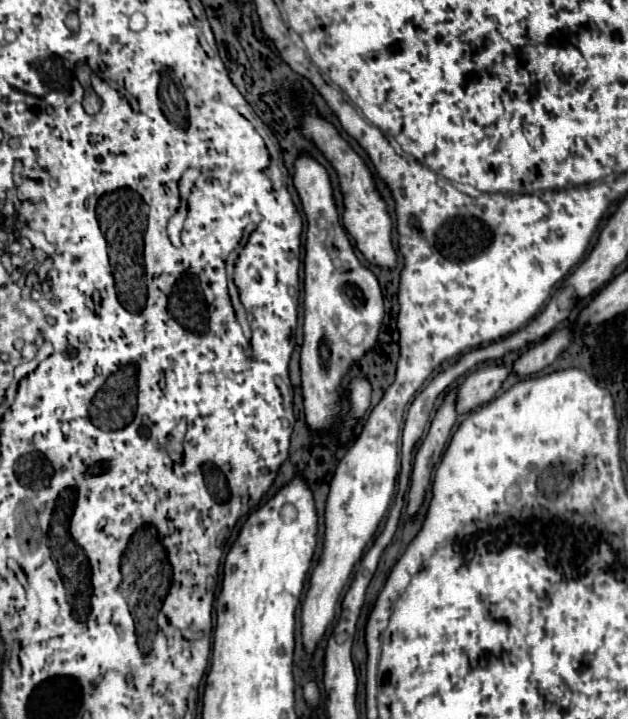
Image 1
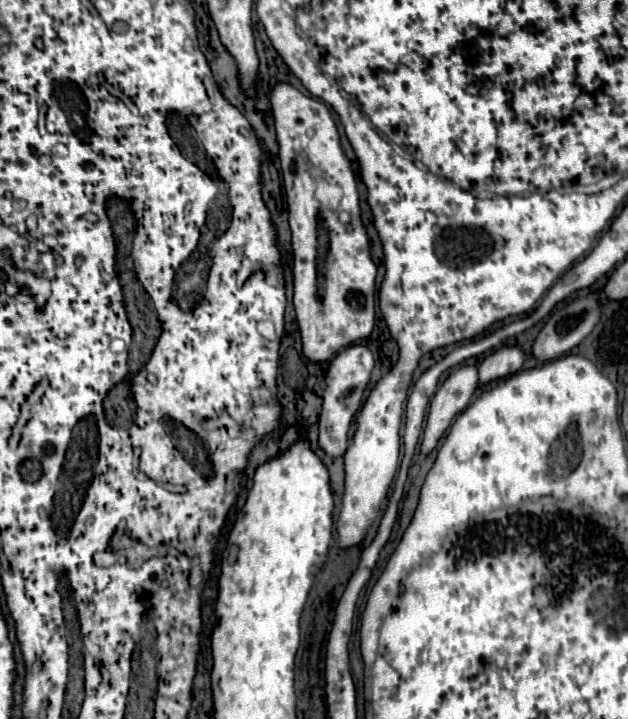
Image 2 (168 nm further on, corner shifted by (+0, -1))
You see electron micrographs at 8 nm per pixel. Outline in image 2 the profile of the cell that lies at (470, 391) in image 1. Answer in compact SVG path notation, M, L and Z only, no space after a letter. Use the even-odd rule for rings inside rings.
M501 348L493 354L489 354L479 364L479 384L489 384L493 380L513 376L513 372L519 372L523 366L523 352L519 348Z

